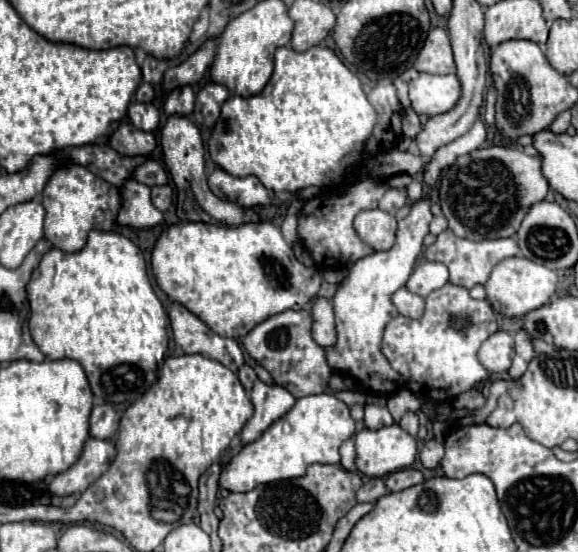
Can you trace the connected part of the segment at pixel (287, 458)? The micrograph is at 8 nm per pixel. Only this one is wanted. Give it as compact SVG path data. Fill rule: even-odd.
M320 393L320 395L308 395L294 403L294 407L282 415L278 421L274 421L254 443L242 447L242 451L228 461L228 465L222 469L220 475L220 487L236 493L252 491L258 485L280 481L280 479L294 479L302 477L306 473L306 467L312 463L338 463L340 453L338 447L342 441L350 439L354 435L354 419L350 417L350 409L346 403L342 403L332 393Z

